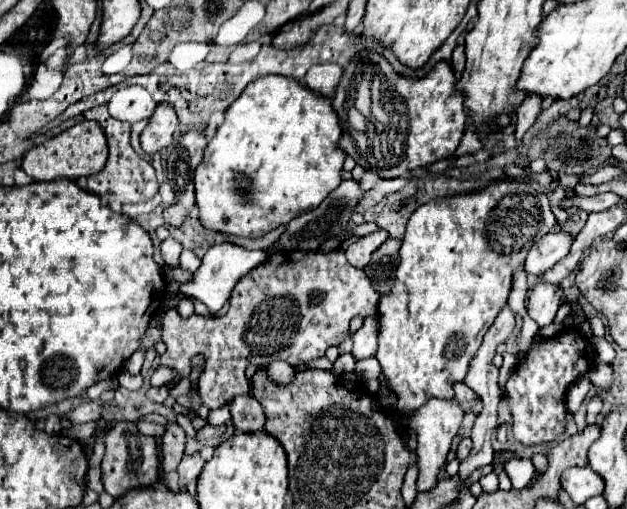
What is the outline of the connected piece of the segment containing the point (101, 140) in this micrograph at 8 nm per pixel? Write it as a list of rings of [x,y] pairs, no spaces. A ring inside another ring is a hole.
[[[85,120],[69,130],[63,130],[59,136],[31,148],[21,160],[21,170],[37,182],[47,182],[55,178],[77,180],[81,176],[99,174],[105,168],[105,162],[107,162],[105,134],[101,134],[101,126],[97,126],[97,122]]]

